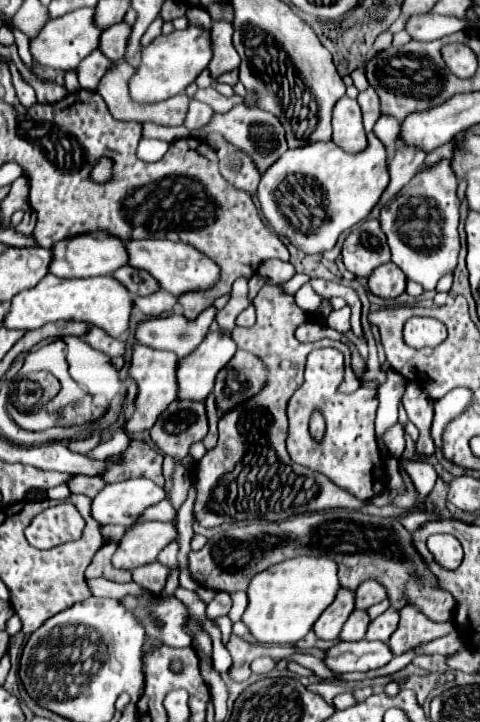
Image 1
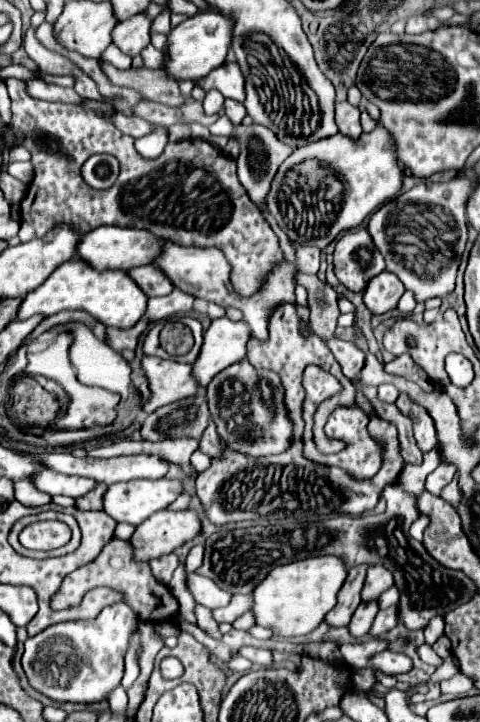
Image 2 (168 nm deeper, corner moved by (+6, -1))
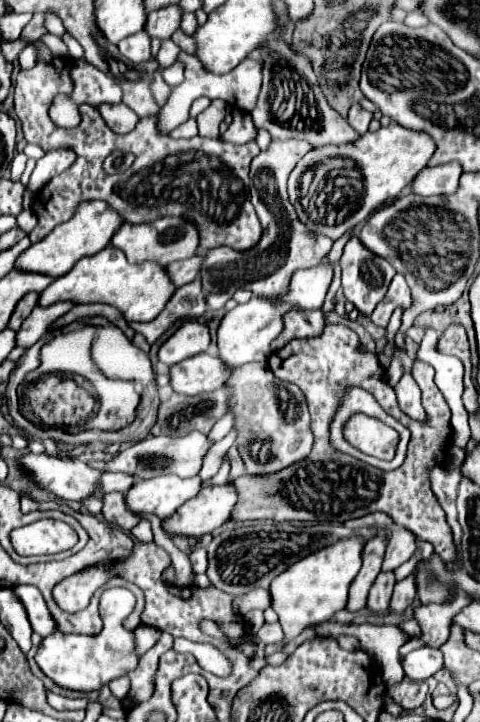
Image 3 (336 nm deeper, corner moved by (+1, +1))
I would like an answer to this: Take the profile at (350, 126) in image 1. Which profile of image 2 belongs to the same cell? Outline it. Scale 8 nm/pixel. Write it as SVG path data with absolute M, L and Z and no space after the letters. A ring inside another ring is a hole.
M348 101L336 103L336 125L338 125L340 133L356 139L362 133L362 127L360 127L360 109L352 107Z

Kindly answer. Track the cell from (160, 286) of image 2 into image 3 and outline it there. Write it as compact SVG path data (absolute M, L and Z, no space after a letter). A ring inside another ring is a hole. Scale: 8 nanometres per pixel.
M199 255L185 261L175 261L169 267L165 267L165 271L169 273L169 279L175 287L187 285L199 275Z

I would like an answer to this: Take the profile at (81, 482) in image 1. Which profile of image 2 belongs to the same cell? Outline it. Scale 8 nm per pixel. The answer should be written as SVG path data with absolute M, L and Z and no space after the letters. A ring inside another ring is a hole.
M98 483L96 489L92 489L88 495L76 499L76 503L78 503L76 507L84 509L84 511L98 511L98 509L102 511L102 495L106 493L106 489L108 489L106 483Z

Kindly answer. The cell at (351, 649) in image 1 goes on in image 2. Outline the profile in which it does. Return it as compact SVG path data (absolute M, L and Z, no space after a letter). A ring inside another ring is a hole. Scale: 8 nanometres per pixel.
M382 651L370 659L370 667L380 669L388 675L400 675L400 673L408 673L412 669L412 659L404 653Z

